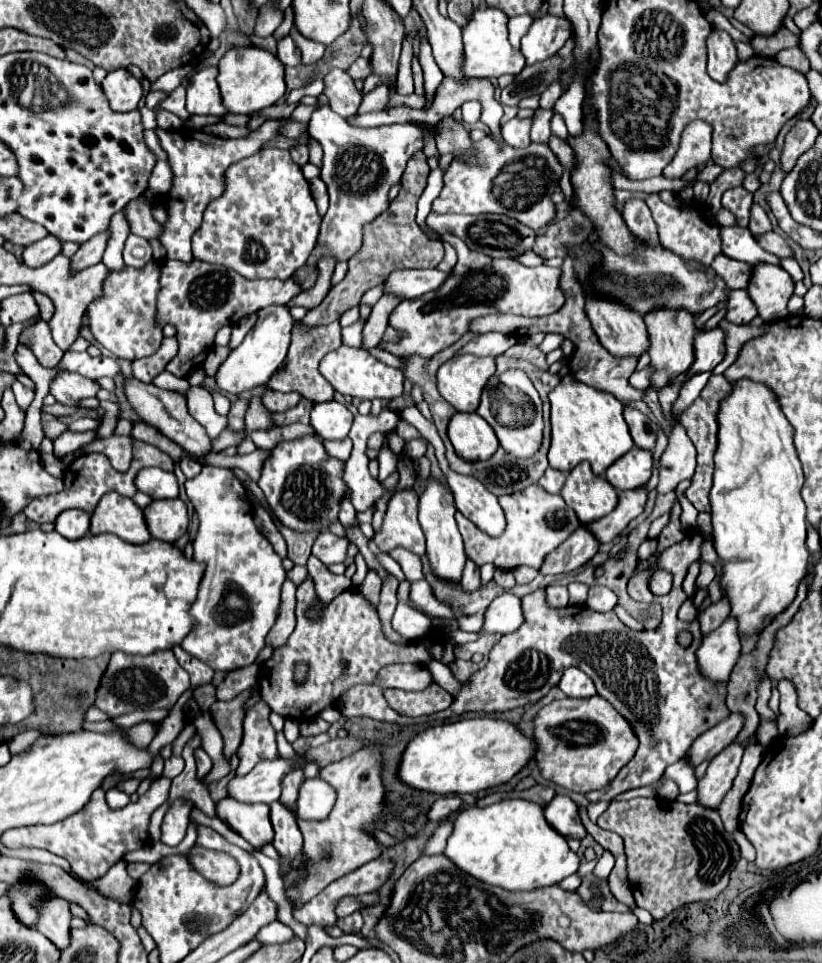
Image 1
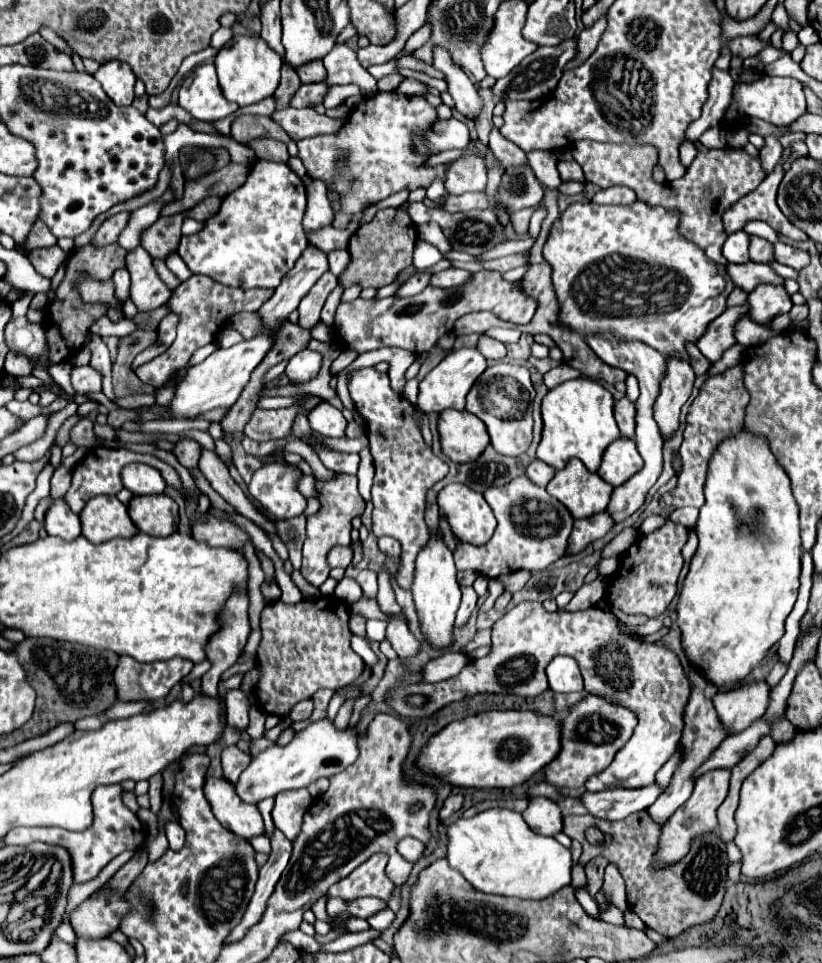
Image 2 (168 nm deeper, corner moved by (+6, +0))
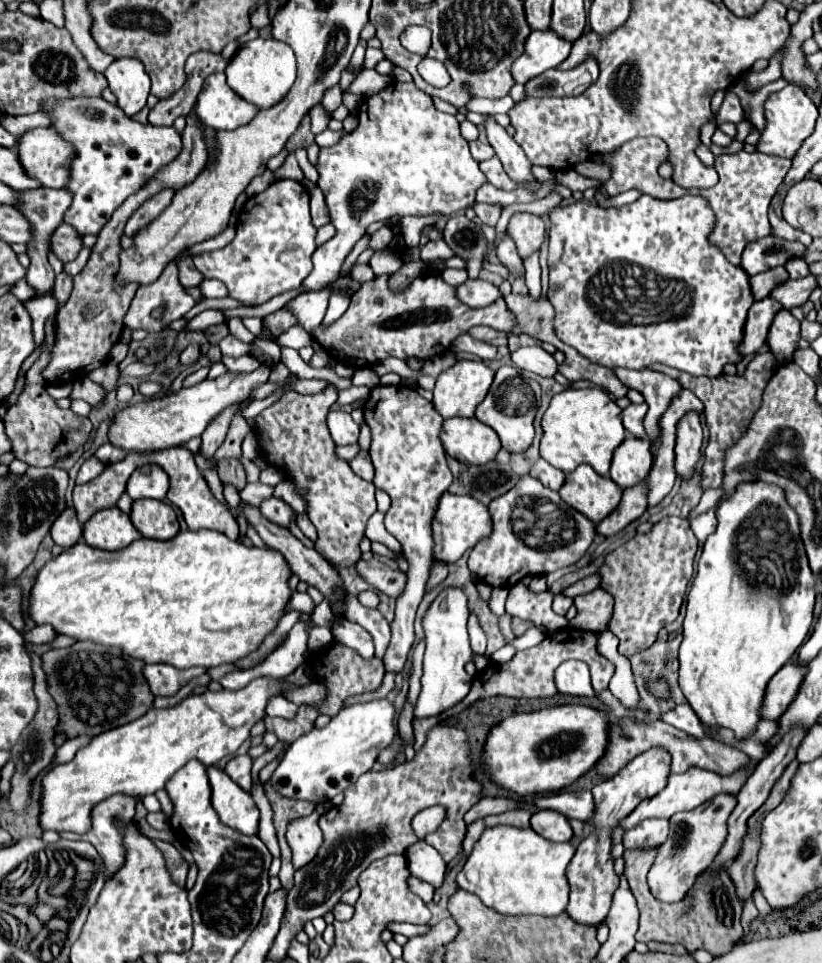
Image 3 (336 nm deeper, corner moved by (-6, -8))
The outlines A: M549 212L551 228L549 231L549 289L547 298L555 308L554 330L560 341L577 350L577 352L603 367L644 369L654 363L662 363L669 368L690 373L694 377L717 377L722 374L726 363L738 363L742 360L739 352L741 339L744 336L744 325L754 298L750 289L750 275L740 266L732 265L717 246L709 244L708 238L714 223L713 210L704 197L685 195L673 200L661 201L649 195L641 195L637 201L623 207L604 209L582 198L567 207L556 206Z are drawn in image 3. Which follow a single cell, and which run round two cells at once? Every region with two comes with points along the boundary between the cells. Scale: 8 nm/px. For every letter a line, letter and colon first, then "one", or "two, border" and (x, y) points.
A: one

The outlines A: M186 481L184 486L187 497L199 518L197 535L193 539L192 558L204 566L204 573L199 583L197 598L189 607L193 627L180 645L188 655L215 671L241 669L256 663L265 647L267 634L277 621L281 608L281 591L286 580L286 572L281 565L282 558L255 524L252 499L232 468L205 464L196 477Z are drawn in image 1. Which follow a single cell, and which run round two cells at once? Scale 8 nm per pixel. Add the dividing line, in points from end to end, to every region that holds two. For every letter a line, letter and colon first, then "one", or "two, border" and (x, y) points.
A: one

